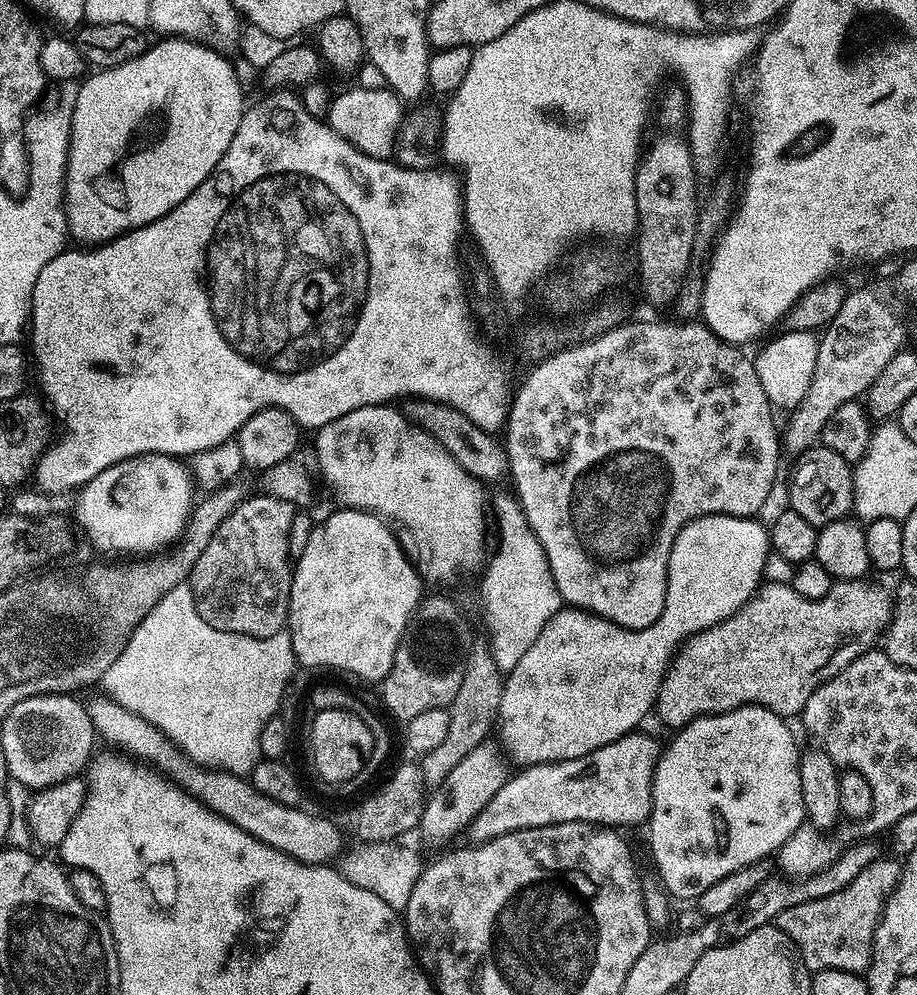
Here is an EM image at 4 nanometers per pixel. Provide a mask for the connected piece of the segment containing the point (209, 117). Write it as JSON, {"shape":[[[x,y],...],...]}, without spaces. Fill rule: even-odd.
{"shape":[[[160,38],[160,41],[153,43],[149,48],[147,48],[144,53],[136,58],[130,58],[126,62],[122,62],[118,66],[113,68],[102,68],[96,71],[93,71],[93,76],[89,75],[87,79],[83,81],[84,85],[76,92],[76,101],[73,104],[70,104],[70,111],[72,113],[72,145],[68,150],[68,175],[65,181],[65,203],[66,211],[68,213],[68,230],[73,241],[81,240],[81,245],[84,246],[95,246],[97,244],[104,243],[105,240],[115,240],[116,237],[121,236],[124,232],[129,232],[135,228],[141,228],[146,226],[150,222],[154,222],[158,218],[162,218],[173,208],[181,204],[186,198],[190,198],[190,194],[194,194],[194,190],[198,190],[198,186],[202,186],[202,182],[206,182],[206,178],[213,170],[218,166],[218,162],[226,154],[226,150],[230,146],[230,142],[234,142],[234,134],[238,134],[238,126],[242,122],[246,111],[246,103],[244,104],[244,93],[245,89],[242,87],[239,78],[236,76],[235,66],[231,59],[224,57],[227,56],[223,51],[217,50],[214,47],[209,47],[208,45],[197,42],[194,39],[185,39],[185,38]]]}

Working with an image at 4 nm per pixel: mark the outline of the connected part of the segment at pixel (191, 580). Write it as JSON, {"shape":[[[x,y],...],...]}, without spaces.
{"shape":[[[271,494],[249,495],[214,530],[206,550],[198,558],[187,578],[187,585],[194,594],[198,614],[214,626],[214,630],[226,630],[230,634],[246,634],[250,638],[270,638],[270,634],[285,631],[288,622],[288,599],[292,589],[293,565],[288,559],[290,522],[294,522],[298,508],[290,501],[284,501]]]}

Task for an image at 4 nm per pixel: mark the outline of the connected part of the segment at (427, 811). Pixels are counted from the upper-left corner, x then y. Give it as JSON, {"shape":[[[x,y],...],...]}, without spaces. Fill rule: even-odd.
{"shape":[[[492,740],[484,741],[446,774],[443,782],[431,789],[430,795],[424,802],[424,813],[420,819],[419,831],[425,832],[432,840],[446,840],[456,835],[459,830],[467,829],[482,807],[501,789],[508,780],[510,769],[509,759],[503,747],[493,743]]]}

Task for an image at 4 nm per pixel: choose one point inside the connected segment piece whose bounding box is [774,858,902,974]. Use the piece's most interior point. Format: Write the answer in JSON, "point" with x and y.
{"point":[834,933]}

